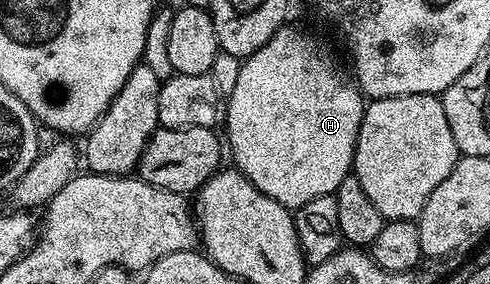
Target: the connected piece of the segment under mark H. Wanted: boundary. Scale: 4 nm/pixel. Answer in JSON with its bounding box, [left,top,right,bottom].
[223,25,367,209]

